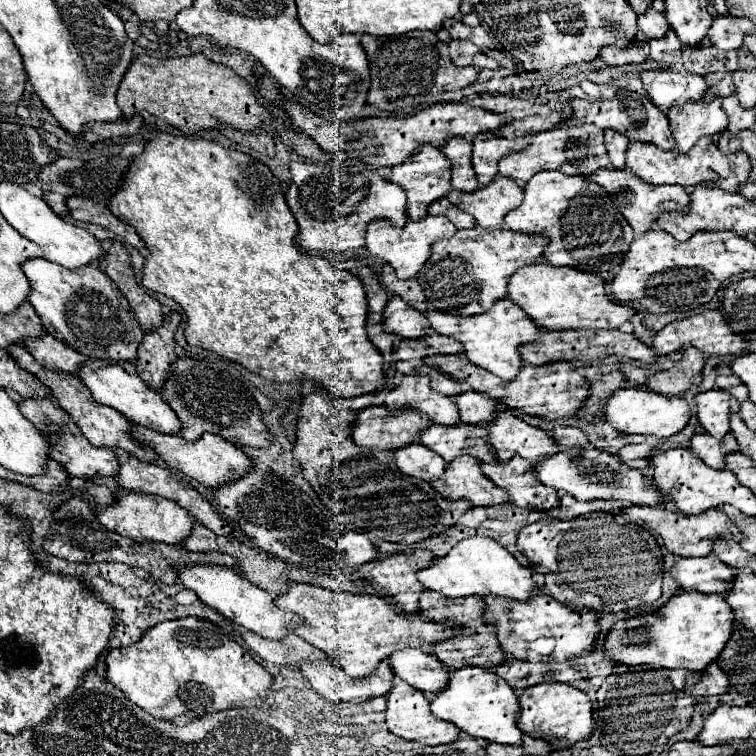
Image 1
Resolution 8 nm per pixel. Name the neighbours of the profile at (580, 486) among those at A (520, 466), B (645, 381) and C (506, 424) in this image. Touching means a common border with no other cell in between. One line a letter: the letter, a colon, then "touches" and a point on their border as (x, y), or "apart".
A: touches (542, 482)
B: apart
C: touches (546, 455)

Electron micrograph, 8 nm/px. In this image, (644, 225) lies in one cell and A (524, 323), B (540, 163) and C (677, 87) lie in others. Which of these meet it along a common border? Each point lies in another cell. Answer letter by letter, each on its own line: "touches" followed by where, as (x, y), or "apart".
A: apart
B: touches (598, 169)
C: apart

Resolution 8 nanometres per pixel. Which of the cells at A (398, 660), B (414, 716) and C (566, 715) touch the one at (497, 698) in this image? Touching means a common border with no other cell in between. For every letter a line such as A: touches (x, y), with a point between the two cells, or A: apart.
A: touches (445, 684)
B: touches (441, 718)
C: touches (516, 713)

